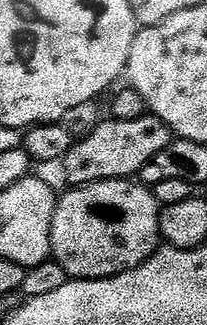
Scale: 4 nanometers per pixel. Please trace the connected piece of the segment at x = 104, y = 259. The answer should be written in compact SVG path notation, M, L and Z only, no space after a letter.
M119 178L118 180L102 180L101 182L92 182L89 186L77 186L75 188L65 189L65 194L59 195L54 220L52 221L52 252L51 257L69 276L69 279L79 280L81 278L113 278L127 270L133 270L141 266L147 258L151 258L161 245L160 236L160 211L162 209L156 197L152 195L149 187L136 180Z

